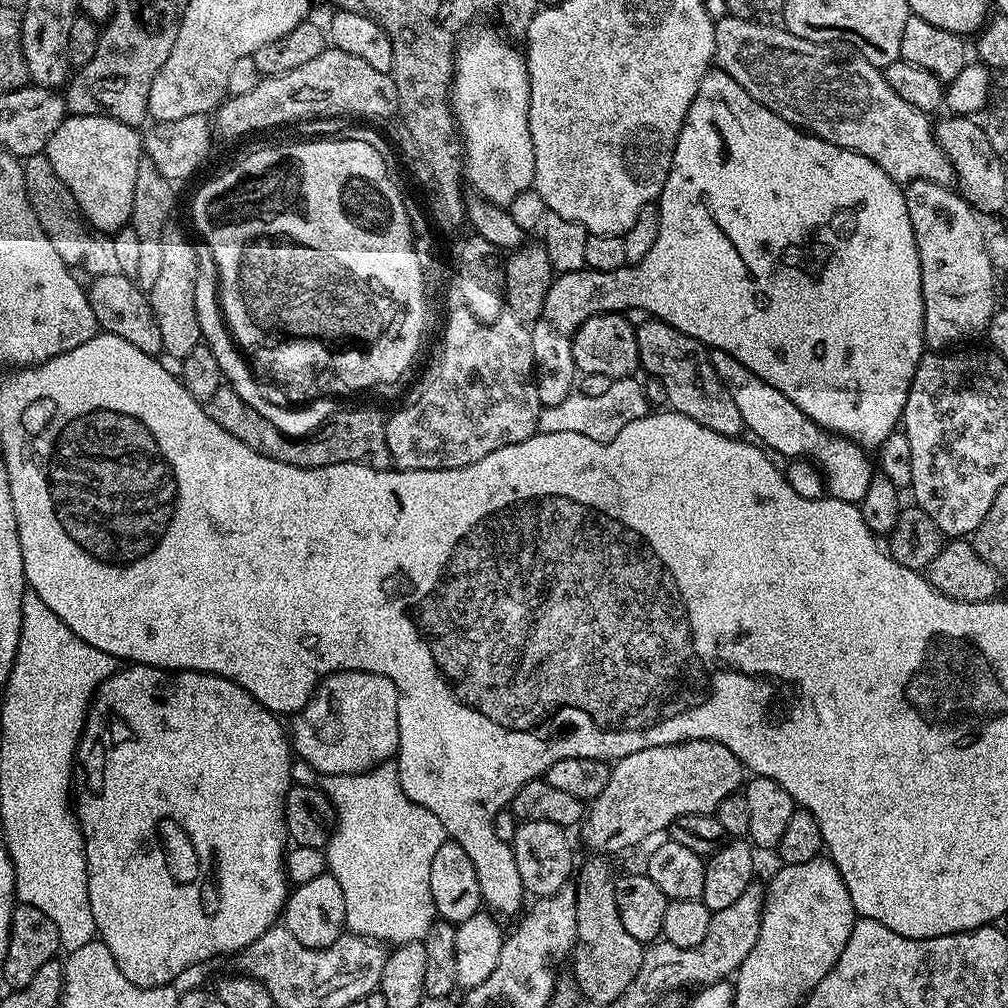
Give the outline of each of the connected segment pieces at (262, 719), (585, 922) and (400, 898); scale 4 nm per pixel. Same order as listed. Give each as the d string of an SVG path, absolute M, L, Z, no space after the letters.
M133 664L121 667L110 679L100 684L96 691L96 697L92 699L88 707L88 715L84 717L84 733L80 735L80 745L76 748L76 762L74 765L74 811L76 819L80 822L80 832L84 836L84 853L86 854L86 866L88 867L88 893L90 894L90 910L94 910L94 922L99 939L104 941L110 954L114 954L114 962L118 962L118 970L134 982L134 986L143 988L157 988L163 984L172 984L183 974L187 968L200 964L203 960L212 960L215 956L228 956L239 954L250 942L262 938L266 930L277 927L281 919L284 904L290 895L288 875L284 872L284 857L286 855L286 833L284 830L284 799L288 789L292 787L292 765L294 763L294 752L290 747L289 737L286 735L286 728L279 724L277 713L266 710L252 697L242 686L238 686L227 676L215 676L209 672L185 672L183 670L165 670L155 668L149 664Z
M600 854L593 855L593 860L588 860L584 865L579 865L578 879L575 881L574 887L576 890L576 945L572 947L570 953L570 965L572 964L572 972L574 983L583 999L585 1001L593 1000L596 1004L608 1004L608 1006L615 1005L620 996L628 989L630 982L634 982L634 974L638 974L638 966L642 966L642 954L644 953L645 945L638 938L633 938L630 933L626 931L626 926L622 926L622 918L618 918L618 902L616 901L616 880L612 876L612 868L607 864L605 857Z
M392 762L377 764L374 768L369 768L367 772L355 772L349 776L324 776L322 782L323 791L327 792L329 800L332 801L334 809L334 827L331 836L328 838L326 855L328 857L327 871L342 886L342 898L346 898L346 918L344 923L347 931L354 936L364 936L368 940L379 940L388 946L397 944L409 944L415 940L423 941L427 932L430 930L433 921L437 919L434 898L430 892L430 866L433 865L434 856L438 853L438 848L446 841L446 833L442 822L430 814L422 806L418 806L402 790L400 773L397 765Z

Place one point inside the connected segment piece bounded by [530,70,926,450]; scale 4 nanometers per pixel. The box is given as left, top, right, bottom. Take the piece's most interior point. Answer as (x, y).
(797, 257)

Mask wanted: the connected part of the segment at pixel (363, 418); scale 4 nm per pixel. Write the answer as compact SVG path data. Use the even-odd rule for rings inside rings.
M227 386L214 393L214 398L206 401L206 411L226 434L234 434L238 442L246 442L250 450L262 454L266 458L274 458L274 462L286 462L286 466L295 468L325 468L335 464L361 464L381 470L393 467L390 446L386 446L386 430L384 429L385 413L376 408L352 408L349 412L337 411L334 419L323 428L316 429L311 436L294 437L282 434L274 422L262 418L258 410L253 410L234 394Z

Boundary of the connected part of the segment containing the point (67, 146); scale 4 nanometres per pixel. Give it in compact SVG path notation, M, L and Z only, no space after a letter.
M68 114L48 142L46 154L54 174L66 182L70 194L99 232L114 234L120 228L129 227L134 206L134 182L138 178L138 166L142 159L142 136L137 129L126 126L109 116L73 116Z

